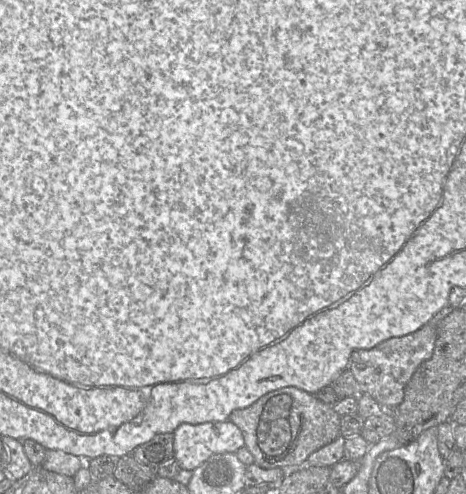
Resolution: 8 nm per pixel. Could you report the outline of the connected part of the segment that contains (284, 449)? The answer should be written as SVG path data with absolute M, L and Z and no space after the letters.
M294 386L271 391L248 407L234 410L228 420L242 432L245 447L261 468L292 470L303 466L310 454L340 436L341 416L315 395Z

